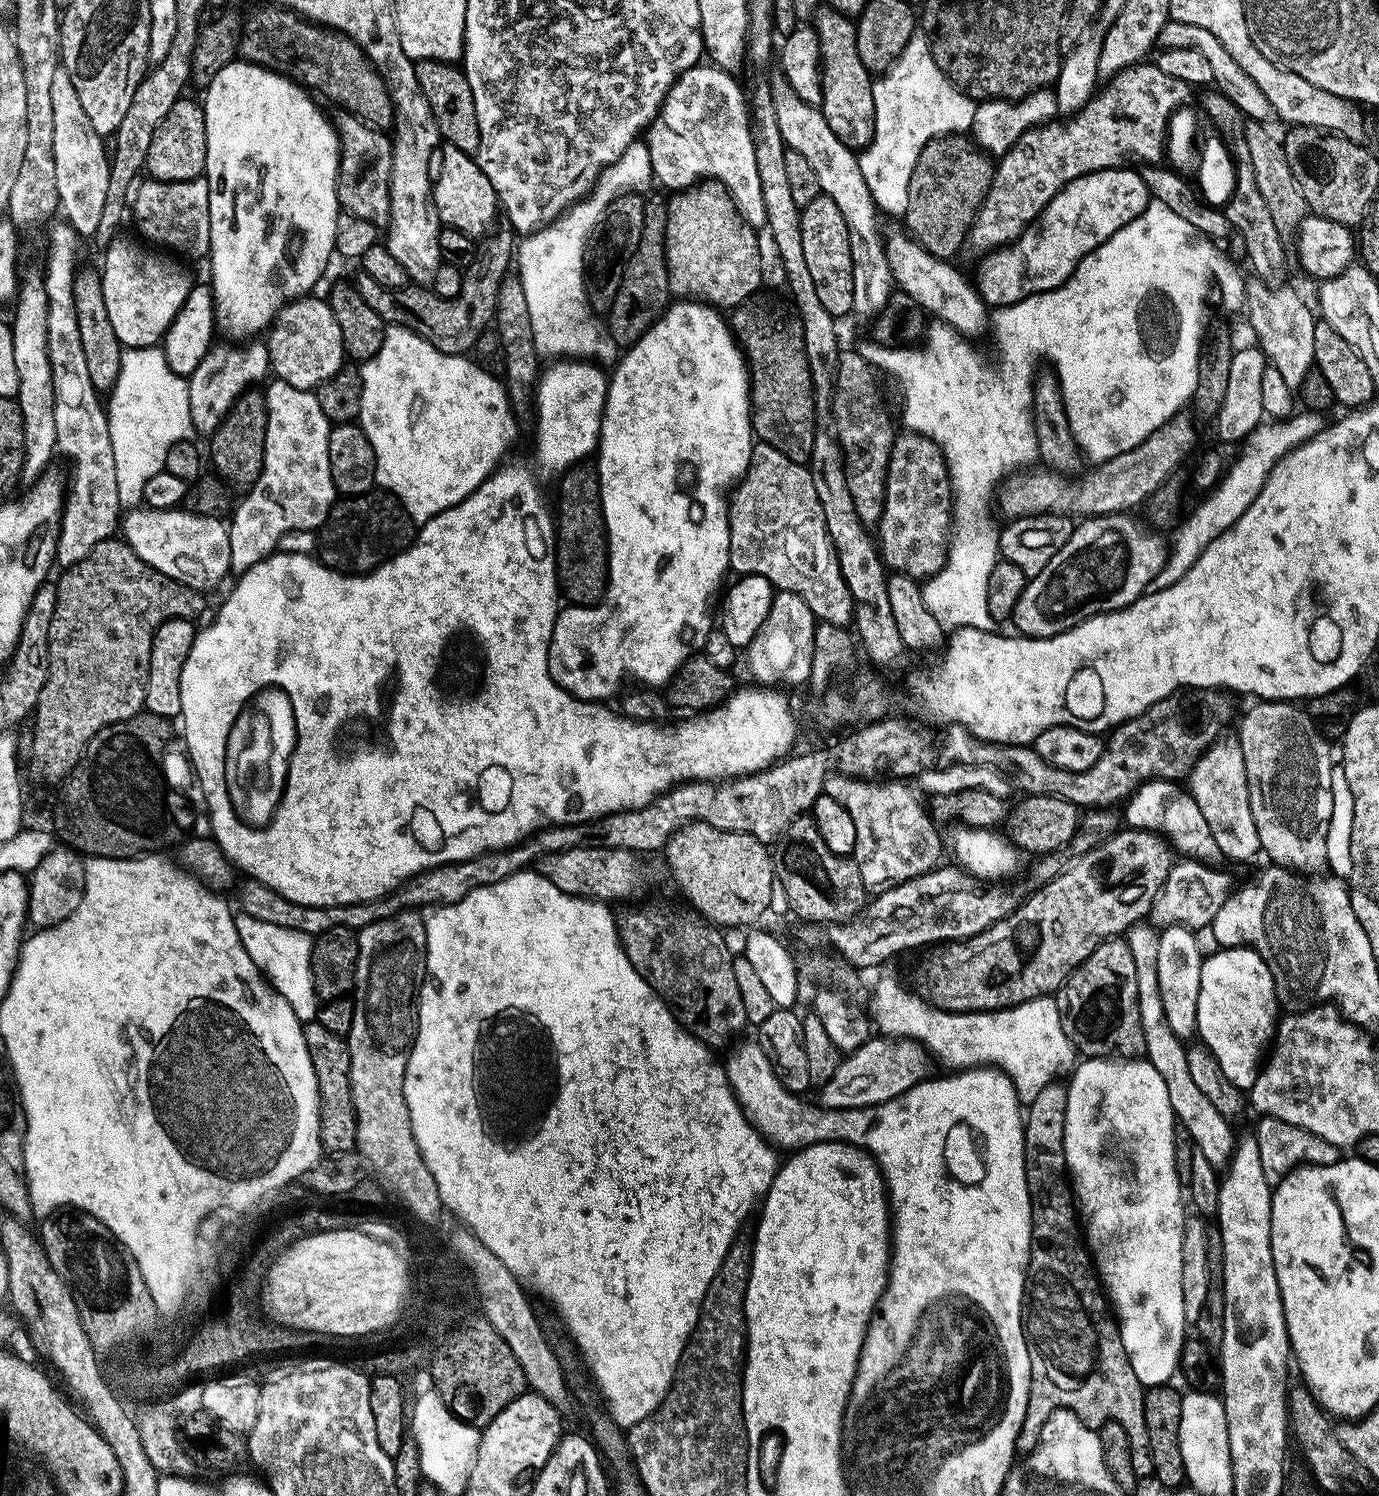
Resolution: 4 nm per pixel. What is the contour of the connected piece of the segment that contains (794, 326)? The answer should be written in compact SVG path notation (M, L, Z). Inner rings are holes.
M764 295L751 296L730 312L732 335L748 361L752 431L763 443L786 454L786 458L808 464L812 459L818 421L802 322L791 303L783 304Z

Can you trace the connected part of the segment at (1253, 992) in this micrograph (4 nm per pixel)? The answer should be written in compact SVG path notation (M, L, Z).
M1220 948L1213 956L1205 955L1196 1030L1202 1043L1214 1054L1222 1074L1241 1090L1251 1089L1260 1073L1278 1023L1276 1012L1278 1001L1270 966L1254 949Z

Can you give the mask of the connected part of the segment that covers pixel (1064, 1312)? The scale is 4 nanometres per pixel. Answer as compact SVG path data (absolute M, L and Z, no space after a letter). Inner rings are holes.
M1053 1082L1045 1086L1038 1093L1038 1098L1027 1101L1026 1115L1024 1116L1024 1157L1026 1158L1026 1178L1028 1179L1028 1193L1032 1203L1032 1245L1030 1246L1030 1258L1028 1259L1028 1279L1026 1281L1026 1311L1024 1313L1024 1337L1028 1339L1028 1353L1030 1354L1030 1402L1026 1402L1026 1418L1022 1422L1022 1430L1018 1434L1016 1443L1017 1453L1027 1454L1034 1450L1038 1442L1038 1434L1042 1434L1042 1426L1046 1418L1059 1408L1069 1408L1089 1428L1099 1429L1107 1420L1118 1420L1126 1430L1130 1438L1130 1450L1137 1477L1146 1478L1152 1476L1152 1459L1150 1458L1150 1438L1146 1434L1146 1418L1144 1417L1144 1393L1143 1384L1138 1382L1134 1374L1134 1366L1130 1366L1130 1358L1126 1354L1126 1346L1122 1346L1120 1337L1120 1325L1106 1299L1106 1293L1094 1271L1091 1255L1082 1239L1082 1228L1078 1223L1078 1212L1074 1207L1074 1193L1068 1174L1068 1163L1064 1157L1064 1127L1066 1126L1066 1102L1068 1090L1063 1083Z

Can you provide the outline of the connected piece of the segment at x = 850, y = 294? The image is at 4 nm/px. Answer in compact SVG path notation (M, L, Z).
M826 195L814 198L814 202L810 202L810 206L803 208L800 213L800 233L806 267L810 269L810 278L822 306L826 306L826 310L830 310L830 314L837 318L849 315L854 302L854 274L850 258L850 238L846 230L846 218L842 218L842 210L838 210L838 206L834 206L834 202Z

